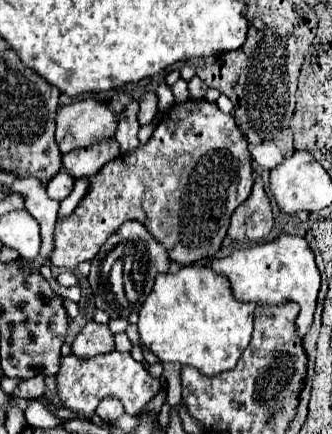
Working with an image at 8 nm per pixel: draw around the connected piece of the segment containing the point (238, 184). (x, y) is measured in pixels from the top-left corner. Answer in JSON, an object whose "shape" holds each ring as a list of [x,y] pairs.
{"shape":[[[188,99],[184,103],[176,103],[170,111],[166,111],[154,129],[148,143],[140,145],[134,153],[112,159],[98,171],[98,175],[90,177],[90,191],[76,207],[76,211],[68,217],[62,217],[54,229],[54,249],[50,253],[50,263],[56,267],[76,269],[82,261],[92,261],[92,257],[100,251],[104,241],[118,231],[124,221],[140,221],[150,235],[166,247],[170,253],[170,261],[180,265],[192,265],[196,261],[214,257],[222,239],[226,237],[230,215],[238,205],[242,205],[252,191],[252,167],[250,167],[250,151],[242,133],[238,131],[234,117],[226,115],[218,109],[216,103]]]}

